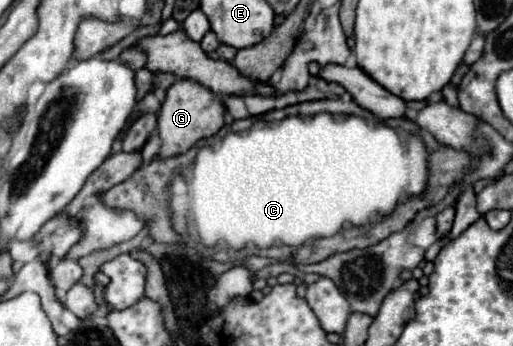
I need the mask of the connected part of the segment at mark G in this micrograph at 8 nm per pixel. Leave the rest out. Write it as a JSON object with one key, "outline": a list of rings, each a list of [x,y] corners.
{"outline":[[[177,79],[167,89],[165,101],[161,105],[161,111],[157,115],[157,135],[159,135],[159,151],[157,157],[175,157],[185,151],[189,151],[197,141],[205,137],[213,137],[221,127],[219,127],[219,111],[221,111],[221,127],[225,123],[225,107],[221,99],[205,89],[203,85],[191,81],[191,79]]]}

